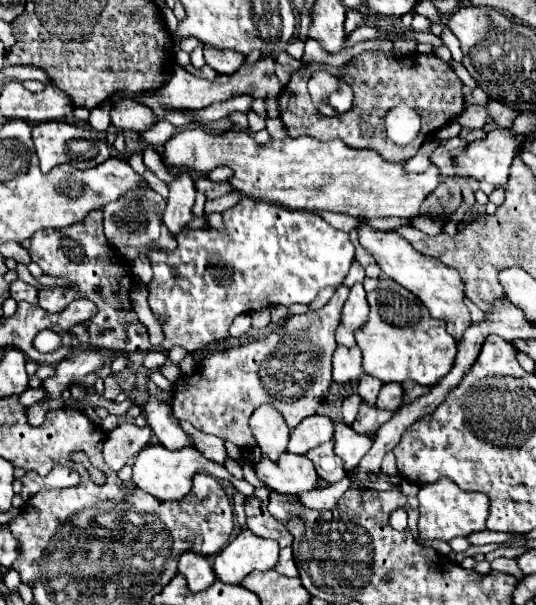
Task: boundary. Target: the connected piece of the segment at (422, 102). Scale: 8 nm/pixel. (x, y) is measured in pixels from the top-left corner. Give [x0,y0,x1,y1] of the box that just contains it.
[280,52,464,162]

